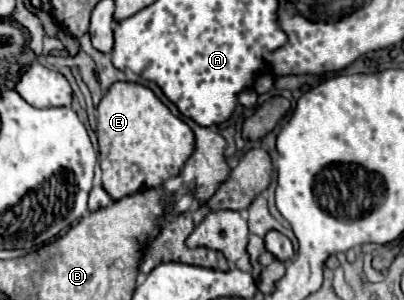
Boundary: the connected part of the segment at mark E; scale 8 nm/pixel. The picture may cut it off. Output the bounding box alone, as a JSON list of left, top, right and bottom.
[96,83,194,201]

